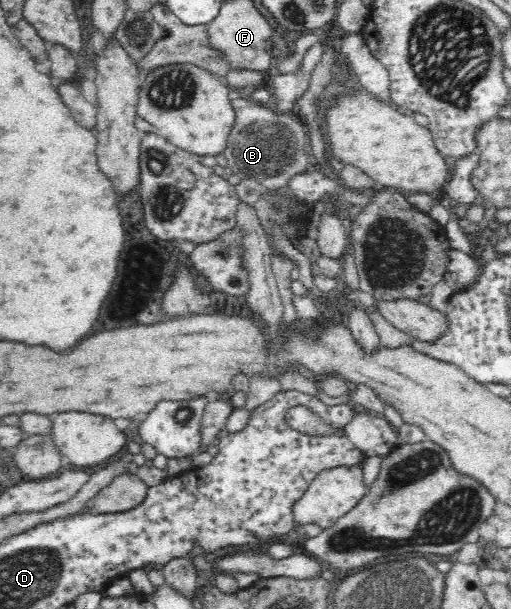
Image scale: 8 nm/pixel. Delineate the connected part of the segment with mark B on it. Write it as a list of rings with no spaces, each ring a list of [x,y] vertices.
[[[232,93],[231,104],[235,119],[223,150],[228,159],[227,167],[242,180],[253,179],[260,186],[265,186],[265,190],[281,191],[291,174],[306,170],[310,163],[305,149],[308,136],[305,135],[298,117],[279,113],[273,106],[258,106],[258,102],[251,98],[241,98],[235,93]]]

